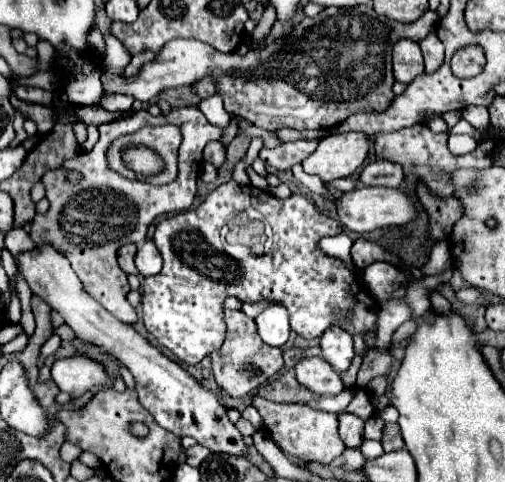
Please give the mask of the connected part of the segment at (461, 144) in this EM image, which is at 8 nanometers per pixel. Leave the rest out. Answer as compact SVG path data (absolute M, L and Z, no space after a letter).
M450 134L450 138L448 138L448 148L450 148L450 152L452 154L468 154L468 152L472 152L474 148L476 148L476 144L478 144L478 140L474 138L474 136L470 136L470 134L462 134L462 136L454 136L454 134Z

